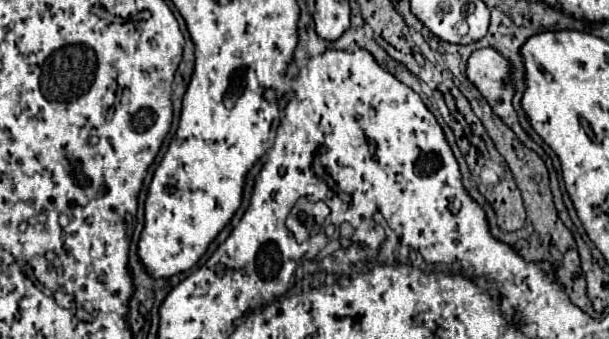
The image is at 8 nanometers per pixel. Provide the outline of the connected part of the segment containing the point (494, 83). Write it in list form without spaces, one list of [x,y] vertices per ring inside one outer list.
[[[492,47],[474,51],[466,61],[466,77],[482,97],[488,101],[492,111],[516,133],[516,137],[524,143],[530,143],[530,137],[522,131],[516,119],[516,111],[512,107],[512,83],[510,83],[510,63]]]

